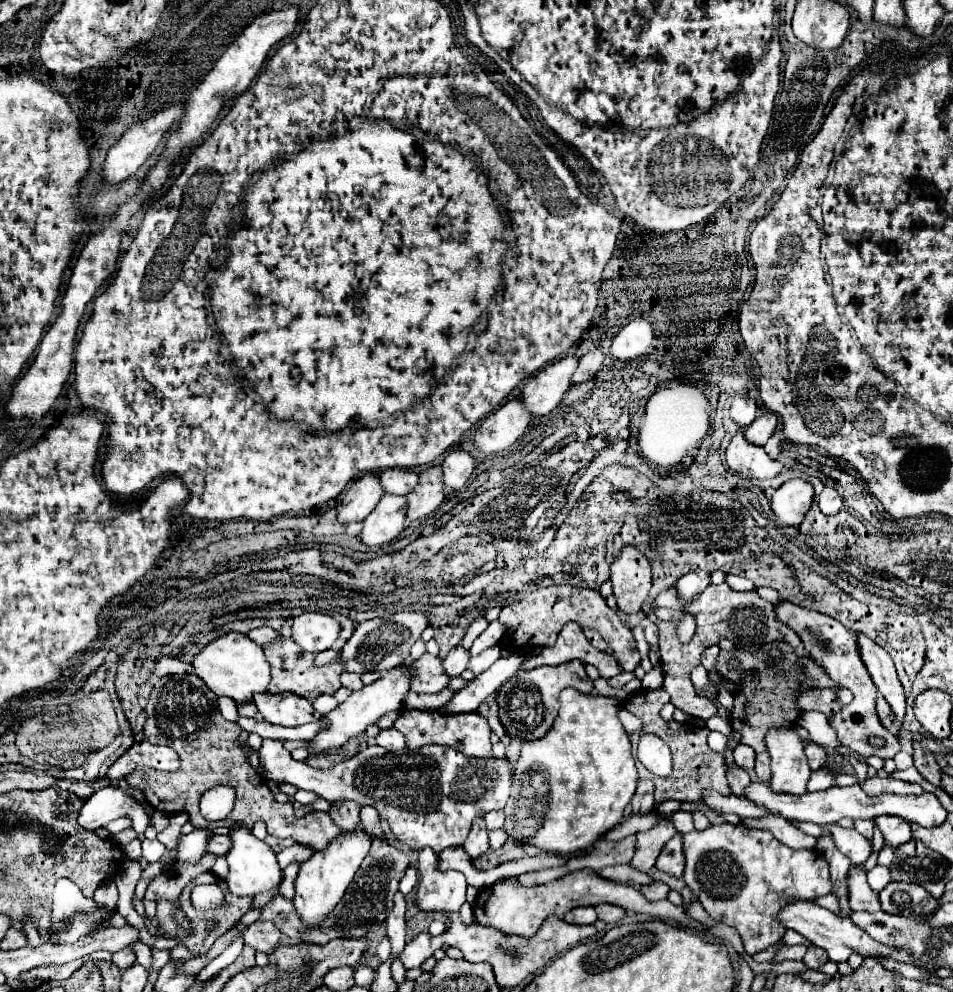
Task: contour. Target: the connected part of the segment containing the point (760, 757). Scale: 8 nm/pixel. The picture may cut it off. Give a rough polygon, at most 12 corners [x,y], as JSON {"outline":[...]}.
{"outline":[[766,751],[756,755],[756,777],[770,781],[770,755]]}

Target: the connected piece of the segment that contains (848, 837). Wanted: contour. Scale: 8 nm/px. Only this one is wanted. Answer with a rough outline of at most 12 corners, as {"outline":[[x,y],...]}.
{"outline":[[828,825],[836,847],[862,865],[874,851],[856,829]]}

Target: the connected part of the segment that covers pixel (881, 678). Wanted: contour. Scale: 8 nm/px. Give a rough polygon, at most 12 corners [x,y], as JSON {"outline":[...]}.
{"outline":[[864,633],[858,653],[900,727],[906,695],[890,655]]}

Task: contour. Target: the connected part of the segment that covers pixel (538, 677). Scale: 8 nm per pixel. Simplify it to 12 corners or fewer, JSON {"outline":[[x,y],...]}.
{"outline":[[582,661],[522,671],[502,685],[498,717],[516,741],[544,737],[558,693],[594,689]]}

